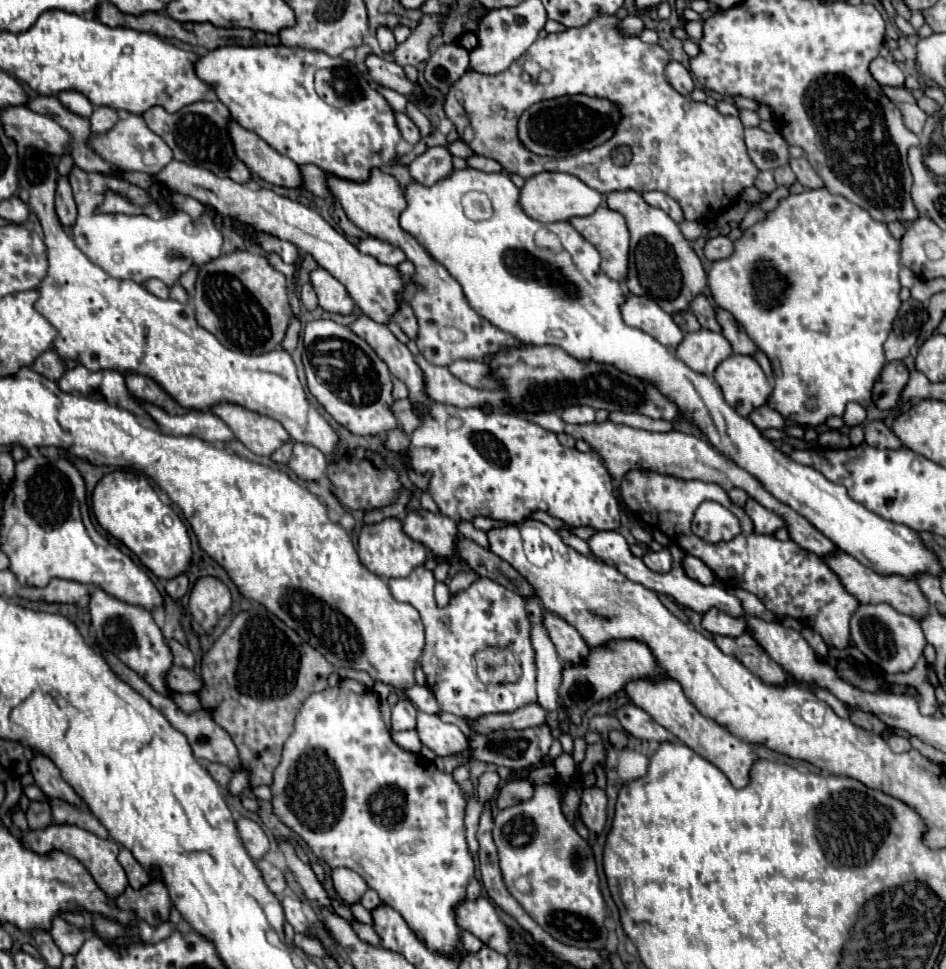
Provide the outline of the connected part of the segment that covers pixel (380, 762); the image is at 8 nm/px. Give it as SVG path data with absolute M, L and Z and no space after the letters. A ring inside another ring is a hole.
M342 679L336 687L326 687L320 693L312 693L302 703L302 707L296 715L294 731L288 737L288 741L284 743L282 759L280 759L278 767L274 769L274 779L272 779L270 789L272 789L274 815L280 819L280 823L284 823L296 835L300 835L304 839L304 843L310 847L310 851L322 863L326 863L332 869L334 867L348 867L348 869L356 871L366 881L366 885L372 887L380 895L382 903L392 905L396 911L402 913L402 917L408 921L408 927L416 933L416 937L420 937L420 941L424 941L424 945L428 945L428 949L440 949L440 953L452 953L452 949L456 949L456 943L460 943L462 929L456 925L454 909L462 899L466 899L466 885L474 877L474 857L468 849L466 827L464 827L464 811L466 811L468 801L466 801L462 787L454 781L452 773L440 771L432 761L424 759L422 755L408 753L392 741L392 737L380 717L380 701L372 689L364 687L358 681ZM372 801L378 801L378 821L372 815Z

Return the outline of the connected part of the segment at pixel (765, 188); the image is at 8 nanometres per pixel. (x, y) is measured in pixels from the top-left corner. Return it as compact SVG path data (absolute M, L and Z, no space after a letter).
M760 171L758 177L756 177L756 181L754 181L754 185L756 185L762 193L774 191L774 189L776 189L776 181L774 181L774 177L772 177L772 171Z

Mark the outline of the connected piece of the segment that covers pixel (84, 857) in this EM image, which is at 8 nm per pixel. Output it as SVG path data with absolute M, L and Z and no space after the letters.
M50 825L48 829L30 831L22 839L24 839L24 845L38 855L48 855L52 851L64 851L64 853L72 855L74 859L78 859L88 869L88 873L92 875L96 885L108 895L108 899L116 899L128 887L128 877L116 859L118 845L110 839L100 839L76 825Z

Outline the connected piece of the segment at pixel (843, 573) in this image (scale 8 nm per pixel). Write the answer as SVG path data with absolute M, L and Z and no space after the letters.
M838 549L832 555L822 557L824 563L840 577L844 589L854 595L862 605L876 605L876 603L888 603L892 605L896 611L900 613L908 613L914 619L924 617L924 613L928 613L930 603L926 601L926 597L922 595L922 591L918 589L916 581L908 579L908 577L900 577L900 575L880 575L868 567L864 567L860 561L856 561L852 555L844 553L842 549Z

